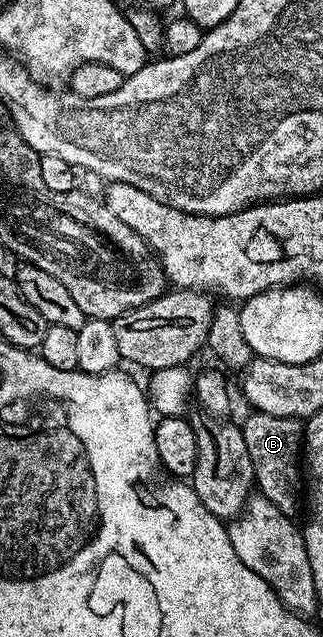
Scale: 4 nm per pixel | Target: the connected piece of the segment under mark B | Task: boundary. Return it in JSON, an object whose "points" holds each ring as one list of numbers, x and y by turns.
{"points":[[251,411,248,414,248,417,241,421,241,428,245,439,245,447,249,447,249,459,253,463,255,485,258,492,269,499,269,503,273,503,273,507,277,507,277,511,281,511,289,518,294,518,296,516,295,512,298,509,300,512,301,509,299,492,304,492,305,489,305,481,301,476,301,454,305,449,304,422,297,417,278,417,277,415,265,415,258,411]]}

